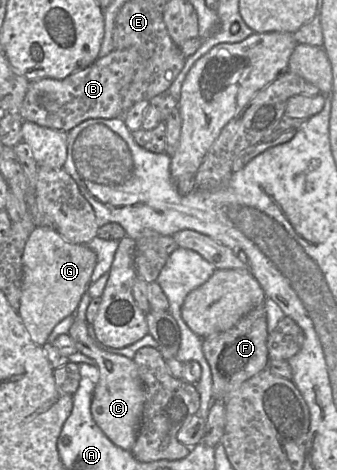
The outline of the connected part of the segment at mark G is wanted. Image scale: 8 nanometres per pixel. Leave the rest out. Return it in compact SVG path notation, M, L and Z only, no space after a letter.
M38 226L31 232L22 256L23 278L17 312L36 345L42 346L49 343L48 337L54 327L76 311L83 294L92 283L91 275L96 262L96 253L86 244L66 241L53 227Z

